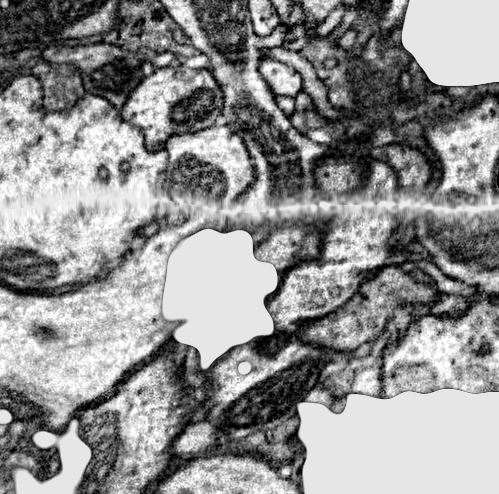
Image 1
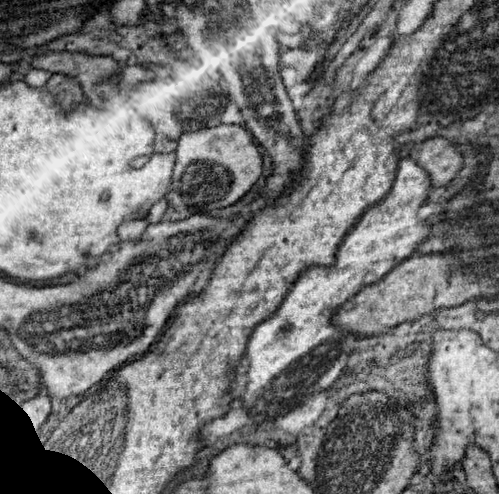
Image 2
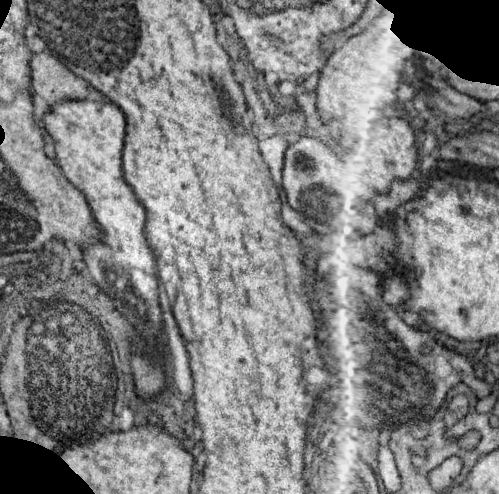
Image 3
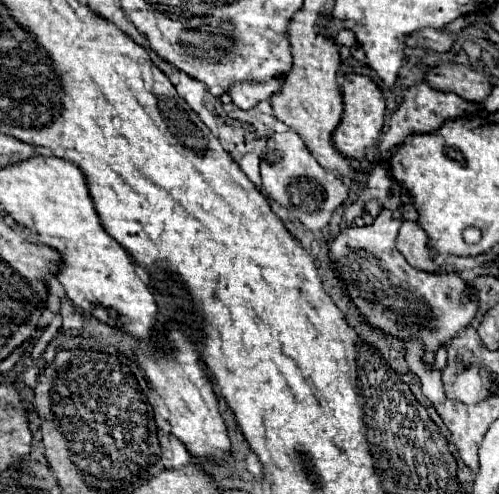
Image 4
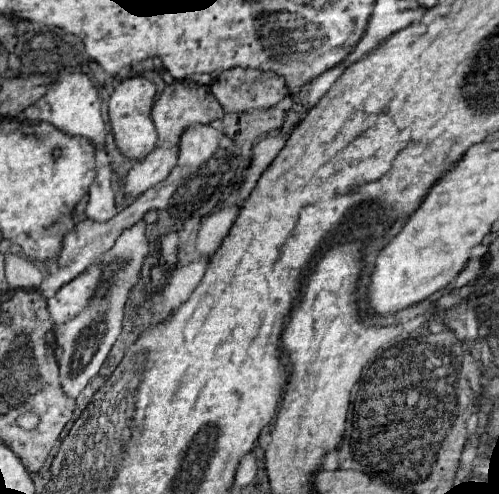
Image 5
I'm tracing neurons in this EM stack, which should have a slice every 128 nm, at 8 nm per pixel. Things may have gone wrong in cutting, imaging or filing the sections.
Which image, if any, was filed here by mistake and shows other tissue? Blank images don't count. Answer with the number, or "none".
none

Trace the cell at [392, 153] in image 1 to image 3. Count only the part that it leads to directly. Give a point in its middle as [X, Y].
[50, 81]

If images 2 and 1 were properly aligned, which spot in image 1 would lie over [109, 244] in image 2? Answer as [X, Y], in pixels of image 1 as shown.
[111, 246]

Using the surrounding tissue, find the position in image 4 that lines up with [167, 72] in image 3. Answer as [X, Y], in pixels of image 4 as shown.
[118, 114]

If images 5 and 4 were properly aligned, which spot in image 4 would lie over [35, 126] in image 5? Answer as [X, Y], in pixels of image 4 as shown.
[463, 126]

